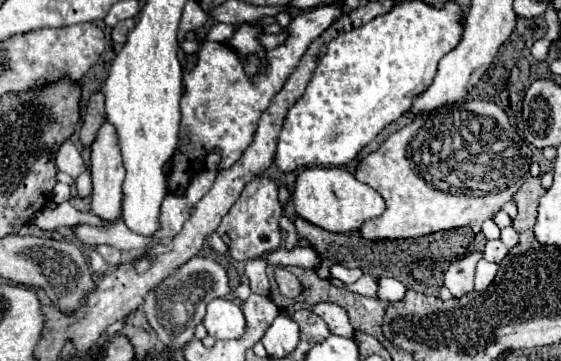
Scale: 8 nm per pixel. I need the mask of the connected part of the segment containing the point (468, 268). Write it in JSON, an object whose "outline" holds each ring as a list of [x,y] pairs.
{"outline":[[[476,252],[448,266],[444,274],[444,286],[450,290],[454,298],[462,298],[464,294],[474,290],[474,270],[480,258],[482,258],[482,252]]]}

